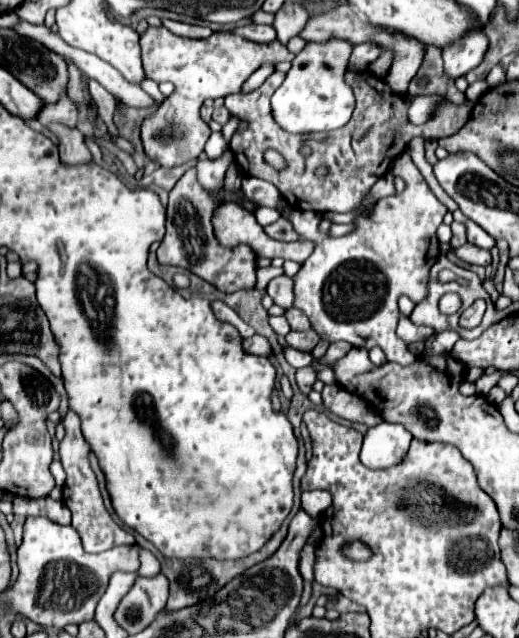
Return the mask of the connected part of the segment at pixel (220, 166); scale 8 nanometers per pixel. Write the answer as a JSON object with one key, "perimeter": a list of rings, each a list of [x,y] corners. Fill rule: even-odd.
{"perimeter":[[[225,151],[217,159],[209,159],[209,157],[199,159],[199,163],[197,163],[197,179],[199,179],[199,183],[207,191],[213,191],[213,193],[221,191],[225,171],[227,171],[227,167],[231,163],[233,163],[233,153],[231,151]]]}

